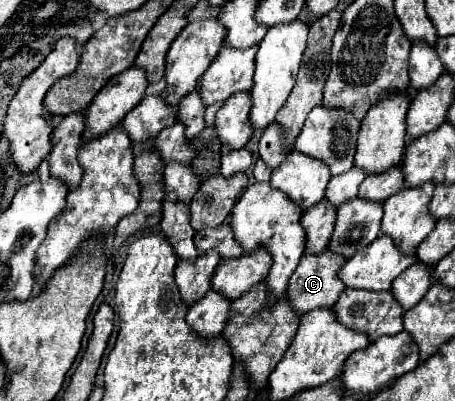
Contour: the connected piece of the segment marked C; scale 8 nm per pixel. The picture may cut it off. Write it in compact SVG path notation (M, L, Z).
M329 248L321 254L303 254L297 270L289 278L289 302L299 312L305 314L315 308L333 306L339 298L339 294L345 290L345 284L337 278L337 270L345 264L345 258L339 254L329 254Z

